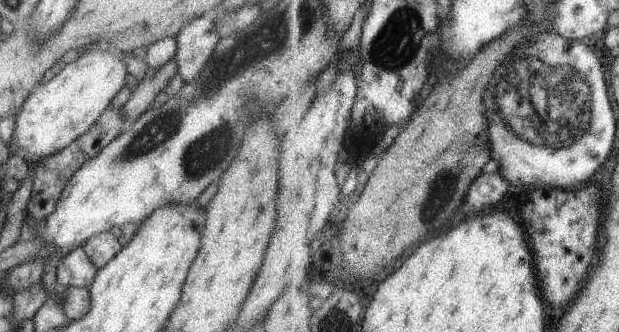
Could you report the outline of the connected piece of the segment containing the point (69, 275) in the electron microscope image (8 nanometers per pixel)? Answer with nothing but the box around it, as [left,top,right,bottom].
[56,246,96,288]

